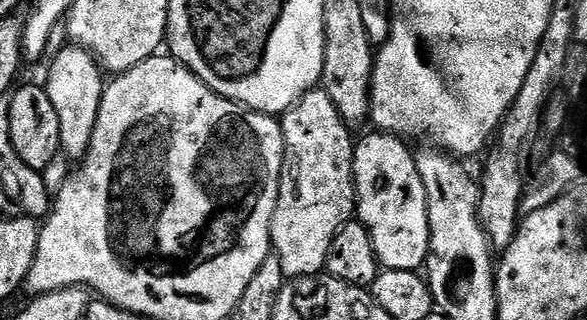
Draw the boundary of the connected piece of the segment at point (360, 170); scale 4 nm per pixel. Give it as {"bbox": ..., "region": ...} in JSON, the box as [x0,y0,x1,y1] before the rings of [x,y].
{"bbox":[353,131,429,271],"region":[[[372,131],[353,150],[353,186],[357,189],[356,220],[367,227],[381,269],[417,271],[429,254],[427,191],[419,179],[414,150],[392,133]]]}

